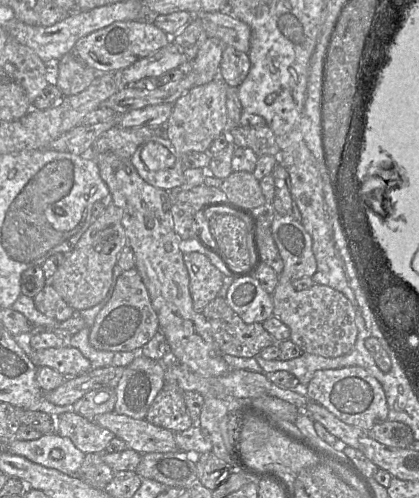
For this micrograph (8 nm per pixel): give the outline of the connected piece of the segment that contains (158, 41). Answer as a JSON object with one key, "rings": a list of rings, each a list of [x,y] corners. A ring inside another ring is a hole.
{"rings":[[[151,20],[116,21],[77,40],[74,53],[88,67],[98,73],[125,69],[141,58],[167,46],[172,37]]]}

